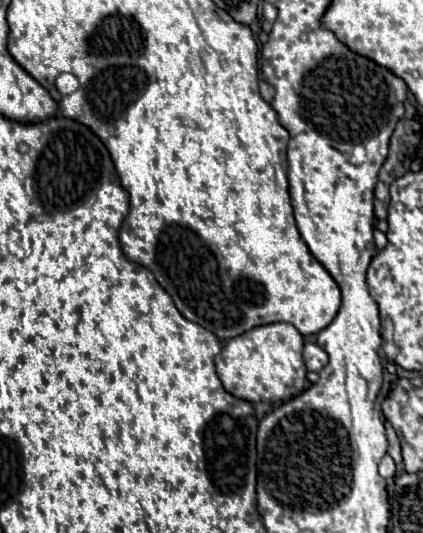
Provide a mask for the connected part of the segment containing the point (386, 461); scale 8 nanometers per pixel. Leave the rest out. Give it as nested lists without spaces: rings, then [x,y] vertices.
[[[384,455],[378,465],[379,474],[385,478],[394,478],[396,472],[396,464],[394,460],[388,455]]]

